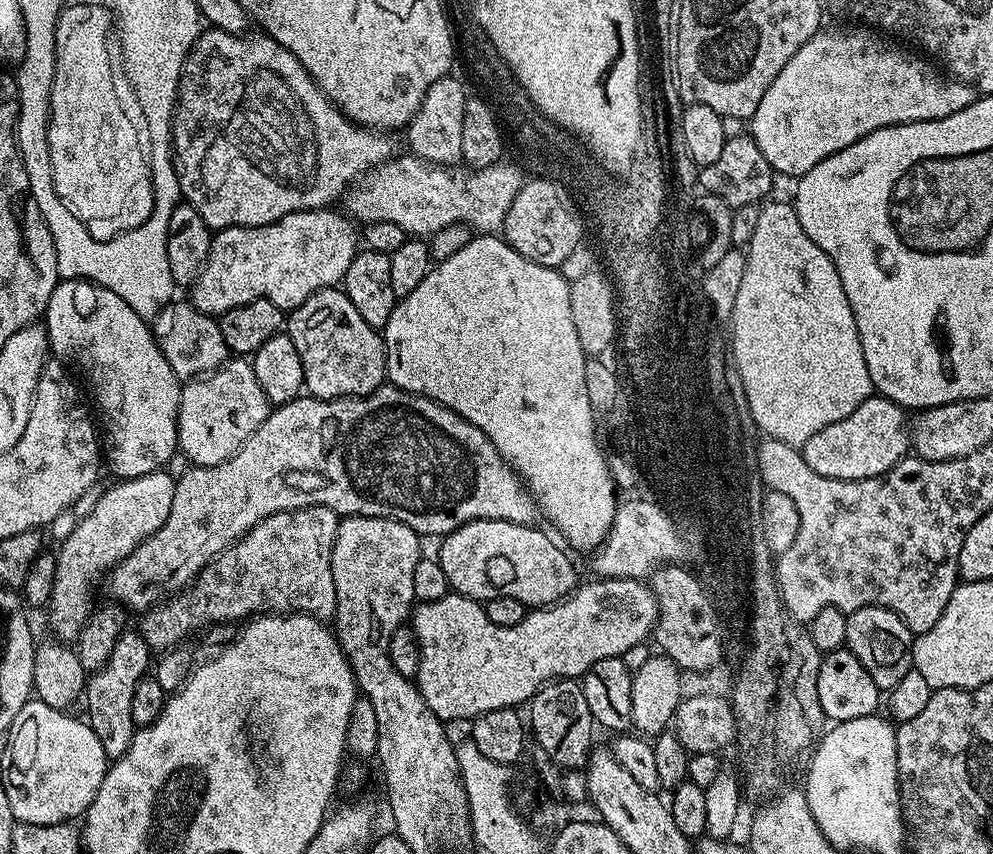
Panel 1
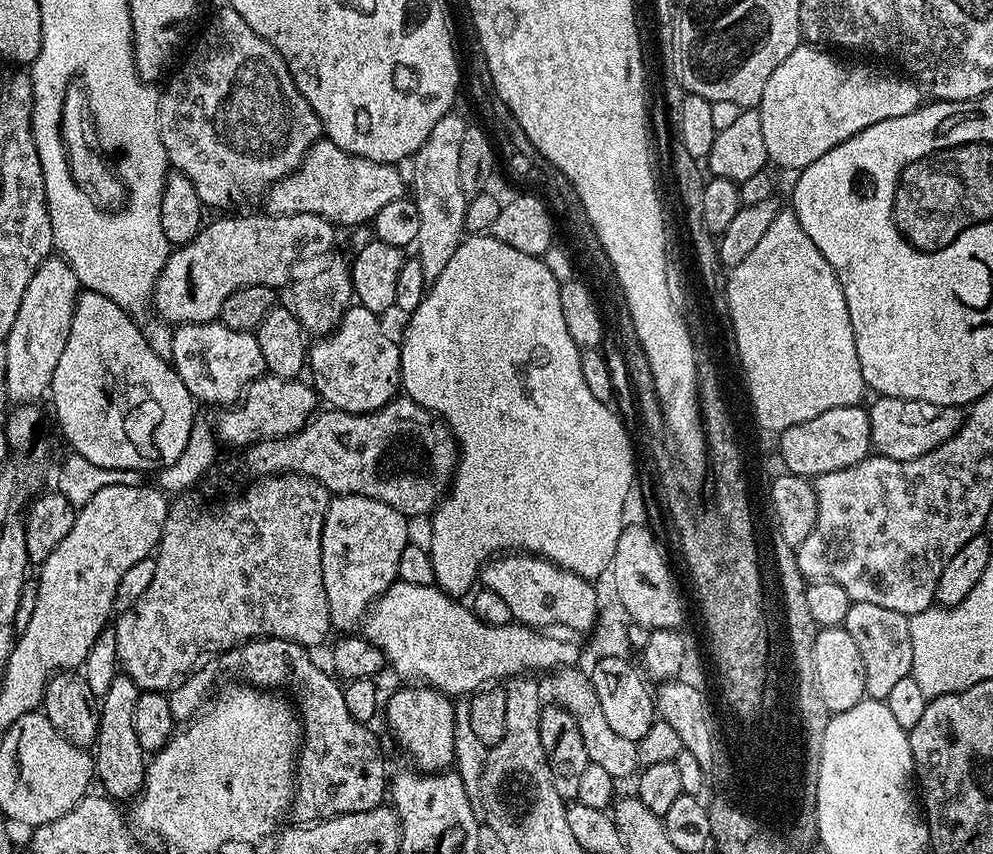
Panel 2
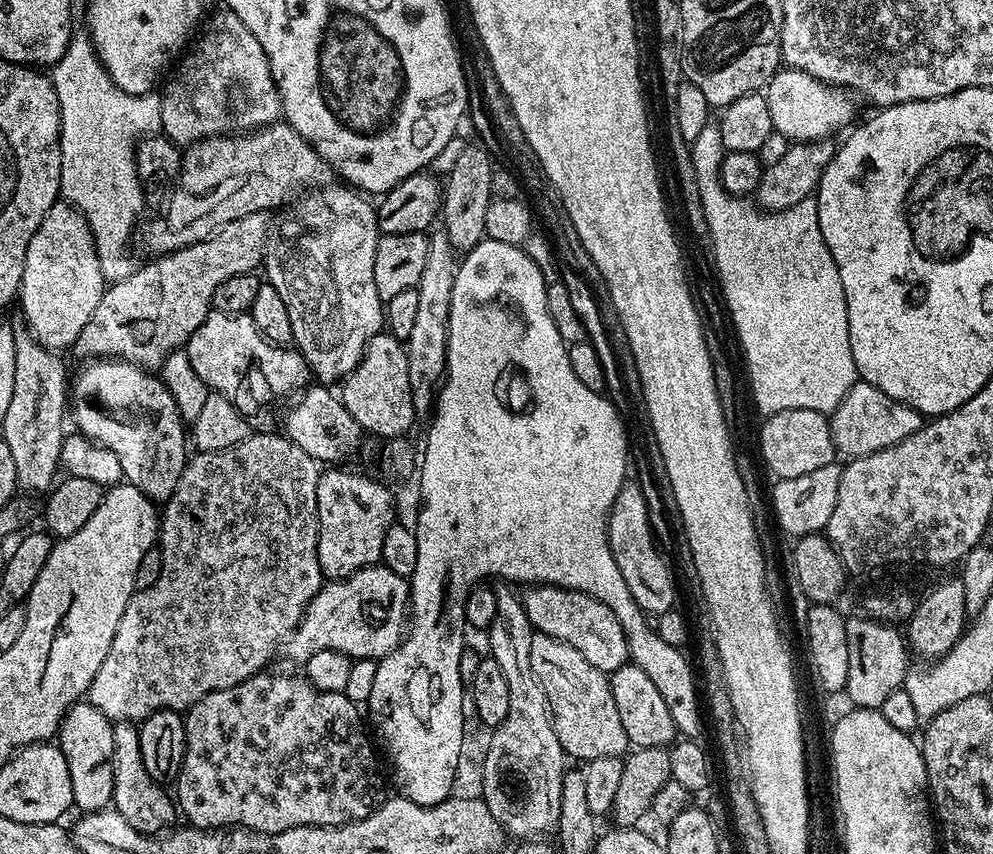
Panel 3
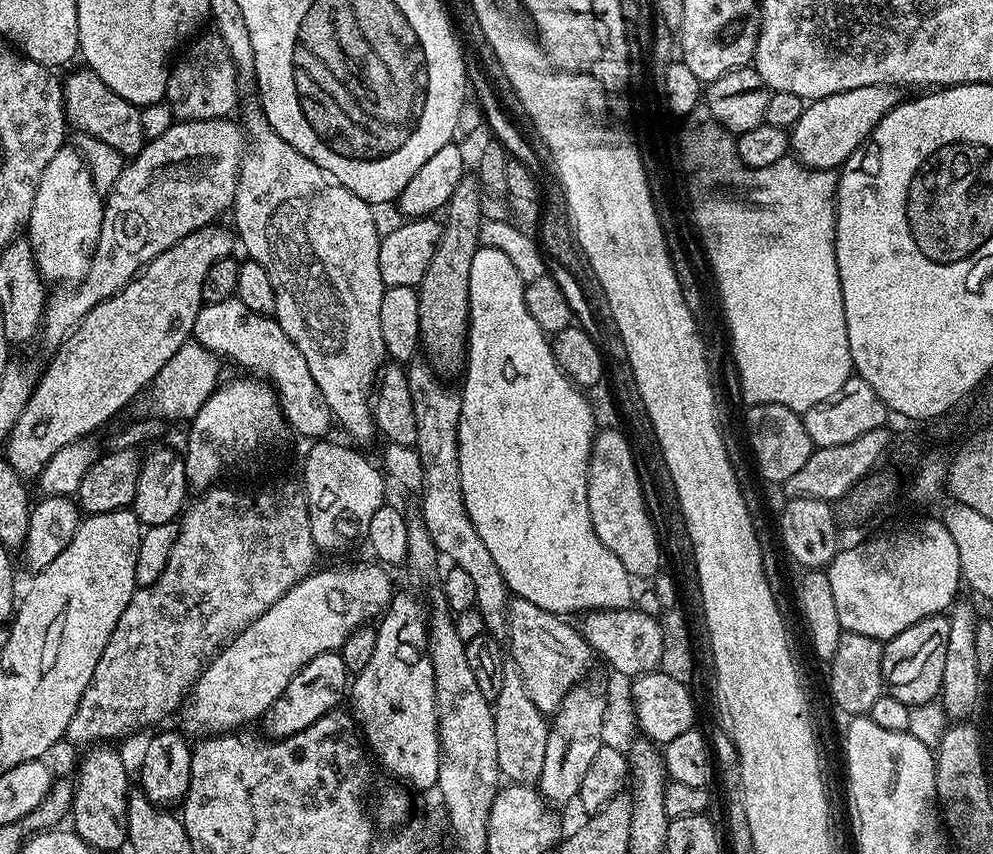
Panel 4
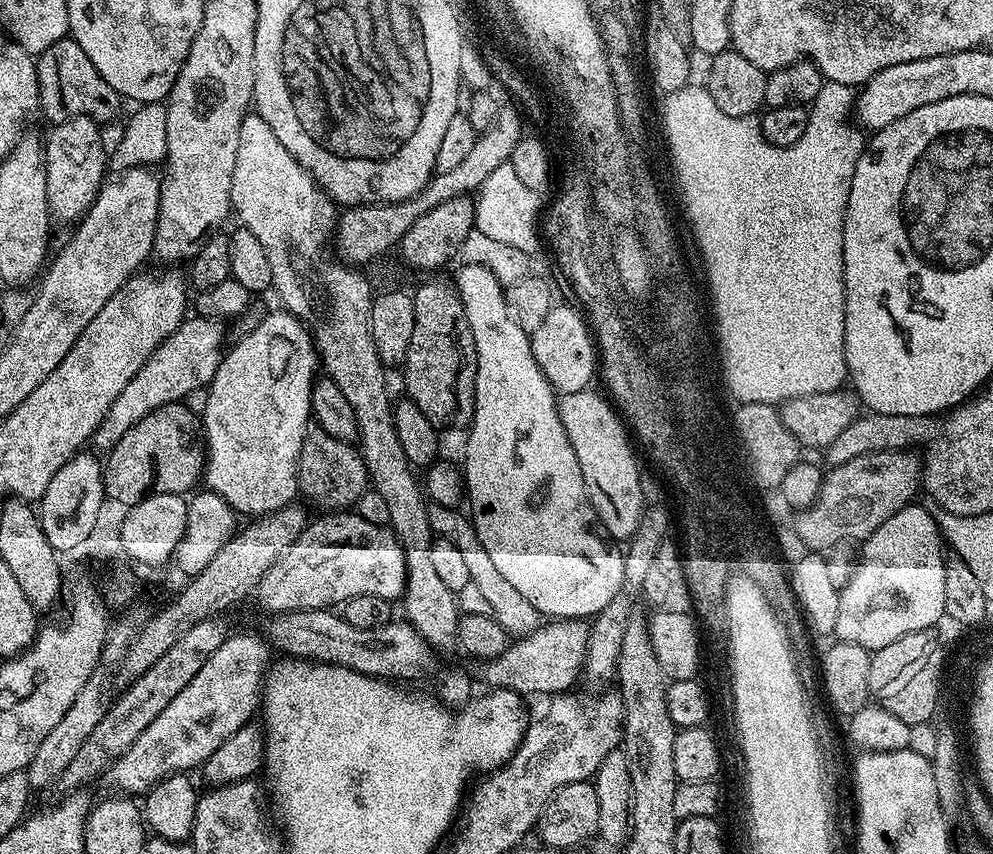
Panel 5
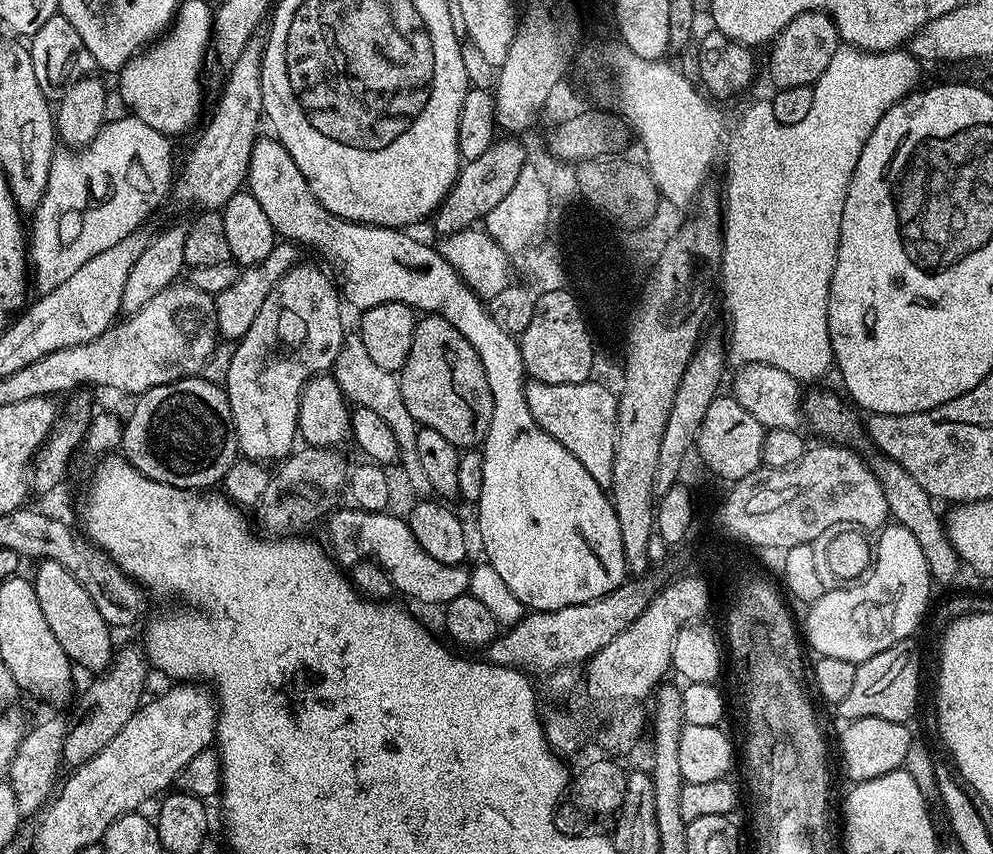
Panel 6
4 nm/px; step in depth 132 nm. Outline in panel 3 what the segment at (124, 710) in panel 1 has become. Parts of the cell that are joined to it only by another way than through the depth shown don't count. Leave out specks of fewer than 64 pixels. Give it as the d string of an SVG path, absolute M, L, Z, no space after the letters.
M118 720L113 723L114 730L114 794L112 804L134 830L145 834L160 834L171 829L178 820L178 808L173 797L164 793L165 785L150 778L146 762L142 762L142 742L139 727L131 720Z

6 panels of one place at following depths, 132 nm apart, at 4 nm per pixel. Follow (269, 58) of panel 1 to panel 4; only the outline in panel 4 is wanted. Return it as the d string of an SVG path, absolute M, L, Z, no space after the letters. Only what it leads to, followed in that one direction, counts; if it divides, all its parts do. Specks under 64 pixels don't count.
M219 34L211 35L204 36L201 40L193 39L187 45L188 53L171 65L166 86L166 103L177 121L228 118L237 111L241 103L242 81L236 75L230 50L226 50L226 42L222 42Z

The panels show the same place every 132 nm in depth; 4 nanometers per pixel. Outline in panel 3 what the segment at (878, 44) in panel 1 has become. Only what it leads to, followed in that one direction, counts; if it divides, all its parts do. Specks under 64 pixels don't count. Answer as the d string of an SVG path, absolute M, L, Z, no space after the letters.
M785 67L777 72L768 84L766 95L773 129L782 133L790 142L823 139L832 130L839 127L847 129L853 123L853 97L845 89L824 84L797 68Z

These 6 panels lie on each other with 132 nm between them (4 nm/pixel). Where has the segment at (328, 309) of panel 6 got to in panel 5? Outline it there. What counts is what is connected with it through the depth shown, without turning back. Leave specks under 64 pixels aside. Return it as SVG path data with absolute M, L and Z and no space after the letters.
M277 310L272 312L249 336L244 336L236 345L229 347L224 353L224 361L218 366L211 384L206 389L208 397L204 400L204 416L202 412L202 440L206 445L206 463L202 468L202 480L206 485L207 491L220 495L227 501L232 510L238 514L245 512L248 518L259 518L267 516L269 512L276 512L284 508L297 499L300 492L300 481L298 473L300 471L300 455L304 440L310 431L311 404L312 404L312 385L317 379L318 373L318 353L314 347L311 331L295 316L289 312Z

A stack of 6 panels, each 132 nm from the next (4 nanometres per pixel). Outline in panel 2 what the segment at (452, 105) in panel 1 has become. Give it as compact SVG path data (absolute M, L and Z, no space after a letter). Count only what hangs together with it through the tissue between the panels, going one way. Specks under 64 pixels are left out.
M453 110L447 116L438 118L430 138L422 142L410 160L410 188L416 191L414 199L418 206L418 238L414 245L414 256L422 262L422 274L426 274L429 282L436 280L442 270L446 270L450 258L454 258L454 250L458 250L461 240L466 236L464 222L470 197L462 190L458 158L462 158L462 138L470 124L458 112Z

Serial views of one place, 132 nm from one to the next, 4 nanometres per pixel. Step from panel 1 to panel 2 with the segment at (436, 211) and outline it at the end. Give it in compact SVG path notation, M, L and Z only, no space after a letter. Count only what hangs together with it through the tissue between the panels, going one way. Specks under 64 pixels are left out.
M321 138L312 143L312 148L304 155L304 161L295 172L277 180L268 189L267 211L273 216L319 216L333 226L367 225L375 220L382 206L405 195L406 180L400 177L400 170L394 164L352 156L333 140Z

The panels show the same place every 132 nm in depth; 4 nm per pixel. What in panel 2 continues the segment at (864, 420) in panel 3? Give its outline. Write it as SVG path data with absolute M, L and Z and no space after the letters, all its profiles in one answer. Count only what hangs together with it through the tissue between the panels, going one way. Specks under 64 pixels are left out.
M877 395L875 399L873 404L867 405L870 438L873 449L886 458L894 458L895 460L922 458L922 454L930 454L930 450L942 446L942 442L949 440L964 424L965 413L954 406L934 406L934 402L918 402L893 396Z

